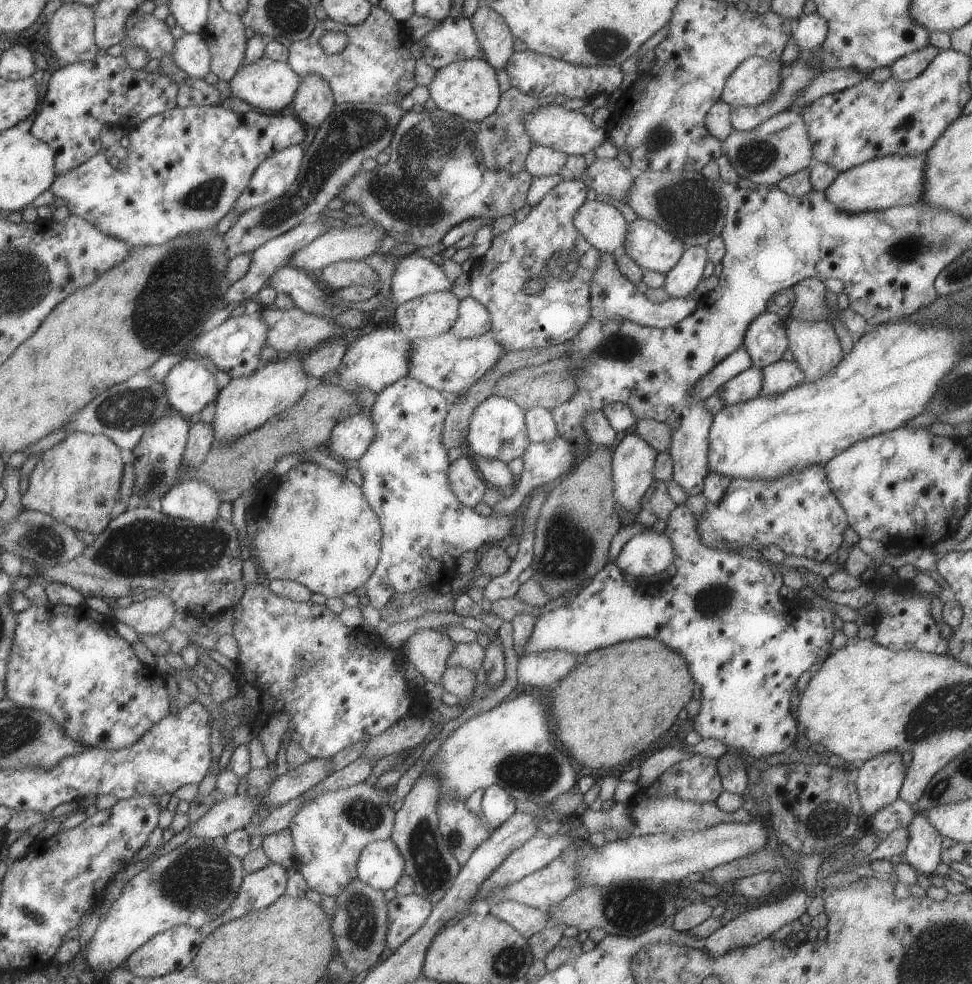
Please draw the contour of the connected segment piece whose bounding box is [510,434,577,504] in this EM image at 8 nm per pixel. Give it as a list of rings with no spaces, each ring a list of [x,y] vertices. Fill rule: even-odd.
[[[559,434],[551,442],[529,443],[521,456],[523,471],[510,501],[521,503],[543,485],[557,482],[559,476],[565,476],[567,470],[573,469],[576,459],[575,442],[567,442]]]

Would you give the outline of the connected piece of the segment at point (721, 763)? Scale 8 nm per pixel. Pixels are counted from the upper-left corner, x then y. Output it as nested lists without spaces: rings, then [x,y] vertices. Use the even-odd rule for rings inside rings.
[[[725,752],[716,759],[722,791],[744,796],[747,792],[747,761],[737,753]]]

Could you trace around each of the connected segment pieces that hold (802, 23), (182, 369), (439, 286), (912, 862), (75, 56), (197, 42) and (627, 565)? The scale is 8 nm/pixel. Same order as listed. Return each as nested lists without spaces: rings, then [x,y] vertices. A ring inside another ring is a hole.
[[[815,11],[808,16],[802,15],[799,20],[795,21],[790,37],[795,48],[805,56],[807,52],[811,52],[823,44],[827,32],[827,22]]]
[[[189,356],[175,364],[162,382],[170,411],[184,417],[199,413],[219,392],[215,376],[197,358]]]
[[[405,256],[397,262],[391,274],[391,300],[395,306],[433,292],[449,292],[451,280],[430,259]]]
[[[915,811],[906,827],[907,845],[903,852],[906,864],[918,874],[933,875],[940,864],[941,840],[943,837],[927,821],[923,811]]]
[[[63,3],[46,20],[49,50],[61,62],[91,61],[98,49],[94,42],[94,11],[80,3]]]
[[[184,33],[174,40],[172,54],[175,65],[189,77],[202,79],[209,71],[210,53],[201,33]]]
[[[644,528],[627,540],[613,563],[631,581],[632,578],[647,578],[659,574],[671,562],[673,548],[667,534]]]

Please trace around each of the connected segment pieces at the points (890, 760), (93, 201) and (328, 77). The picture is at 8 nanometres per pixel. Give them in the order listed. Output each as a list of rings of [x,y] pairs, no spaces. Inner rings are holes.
[[[899,751],[883,752],[858,764],[852,782],[865,815],[873,815],[898,799],[905,772]]]
[[[191,106],[191,107],[172,107],[167,111],[149,116],[146,120],[143,120],[138,126],[135,126],[133,130],[129,131],[128,140],[130,144],[127,148],[127,156],[121,158],[119,165],[113,168],[111,164],[105,162],[105,157],[108,157],[109,152],[101,150],[98,154],[91,156],[86,162],[83,162],[77,168],[56,176],[55,180],[51,184],[50,190],[55,197],[64,200],[65,207],[69,211],[70,215],[79,216],[86,222],[89,222],[91,226],[97,228],[101,234],[107,234],[107,236],[113,236],[113,238],[119,238],[123,240],[125,244],[131,247],[143,247],[148,245],[163,246],[165,242],[171,242],[173,238],[181,236],[183,234],[191,234],[199,232],[199,230],[205,230],[205,228],[211,228],[219,222],[226,214],[228,214],[235,204],[235,198],[243,192],[247,187],[251,174],[255,171],[255,168],[259,166],[265,158],[269,158],[273,154],[285,150],[292,145],[298,145],[306,136],[304,125],[291,114],[279,114],[279,113],[263,113],[255,112],[254,109],[249,110],[247,113],[238,114],[232,112],[229,109],[223,109],[219,106]]]
[[[373,7],[372,10],[369,12],[369,15],[367,18],[363,20],[360,24],[357,25],[341,25],[340,23],[334,22],[333,20],[330,20],[329,18],[321,21],[317,21],[314,27],[314,30],[312,31],[312,34],[308,36],[308,38],[305,38],[301,41],[296,41],[291,43],[291,45],[288,47],[288,60],[287,65],[290,66],[291,70],[295,72],[299,77],[304,76],[305,74],[317,74],[318,76],[321,76],[323,78],[324,82],[328,83],[329,89],[331,90],[331,93],[333,94],[334,103],[340,104],[340,103],[376,103],[377,105],[383,105],[384,103],[388,104],[395,104],[398,105],[399,102],[403,99],[405,95],[407,95],[416,85],[414,82],[414,62],[413,58],[411,57],[408,45],[410,44],[410,41],[408,40],[408,35],[406,32],[406,29],[404,28],[403,23],[396,22],[387,12],[384,12],[383,10],[380,10],[378,7]],[[330,31],[337,31],[343,33],[347,39],[349,39],[348,44],[345,46],[345,48],[339,52],[338,54],[330,55],[323,53],[323,50],[320,48],[318,41],[319,39],[324,36],[326,33]]]

